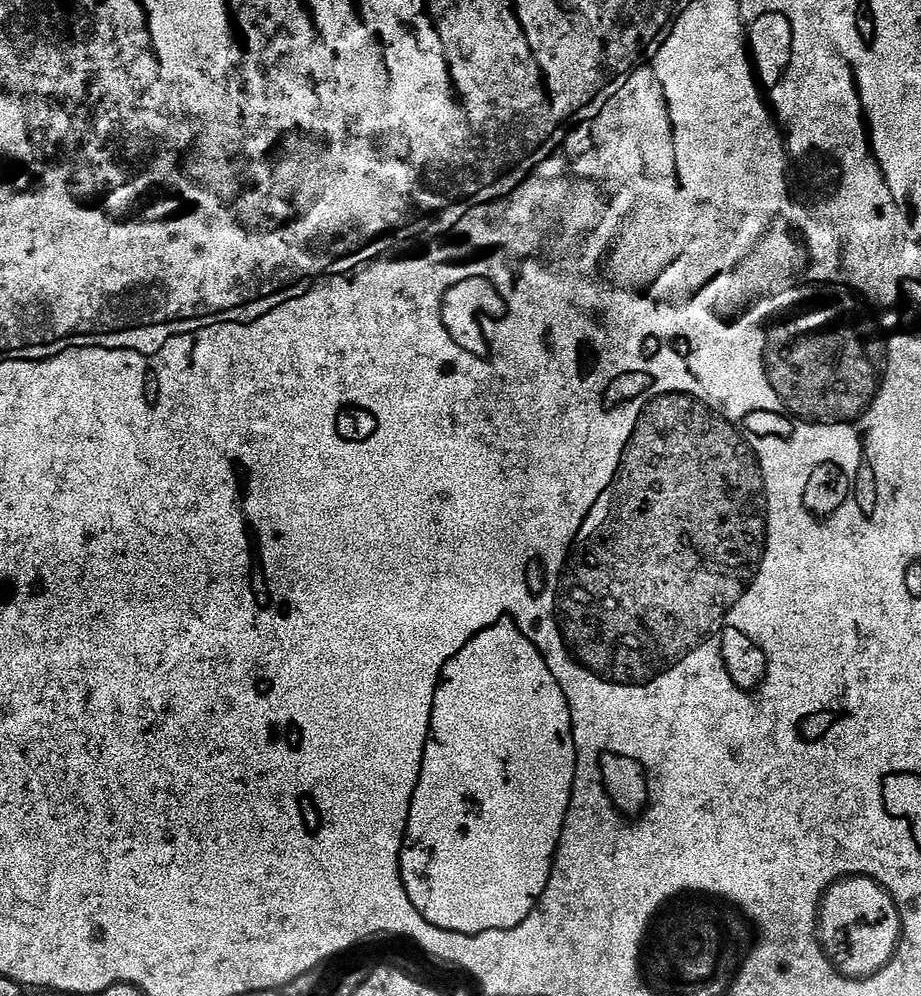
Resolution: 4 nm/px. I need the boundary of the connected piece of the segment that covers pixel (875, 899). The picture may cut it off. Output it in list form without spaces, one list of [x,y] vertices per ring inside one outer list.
[[[857,876],[844,877],[832,884],[824,894],[827,899],[823,907],[822,942],[827,951],[845,972],[854,974],[857,979],[872,976],[892,960],[897,945],[900,944],[901,918],[900,912],[892,898],[884,888],[869,883],[866,878]]]

